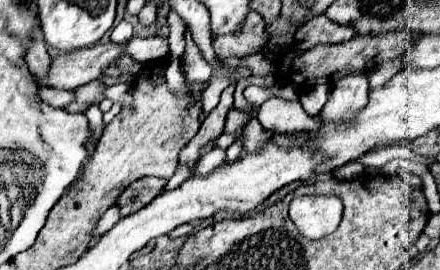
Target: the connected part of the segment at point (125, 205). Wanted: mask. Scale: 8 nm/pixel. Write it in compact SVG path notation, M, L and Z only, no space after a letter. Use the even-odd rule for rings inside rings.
M141 177L139 181L127 185L127 189L123 189L123 193L117 197L115 203L119 207L121 217L127 217L149 205L163 191L165 185L167 179L159 179L159 177Z

